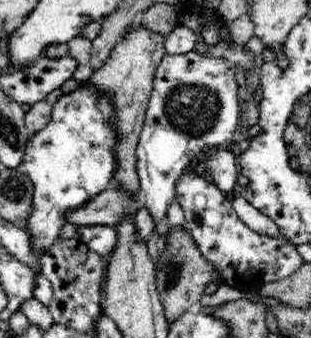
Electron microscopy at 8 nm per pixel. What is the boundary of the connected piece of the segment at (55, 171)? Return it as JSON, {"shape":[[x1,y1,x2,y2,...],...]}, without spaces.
{"shape":[[80,83,79,87,55,101,51,110,48,125,38,133,32,134,24,147,21,168,33,183,33,210,27,222,27,231,30,236,30,249,34,253,45,247,48,249,54,239,59,237,67,225,64,214,70,210,79,209,80,205,96,197,111,186,111,175,114,174,114,151,111,147,115,144,115,133,111,120,111,105,105,97,99,97,90,87,90,83]]}

